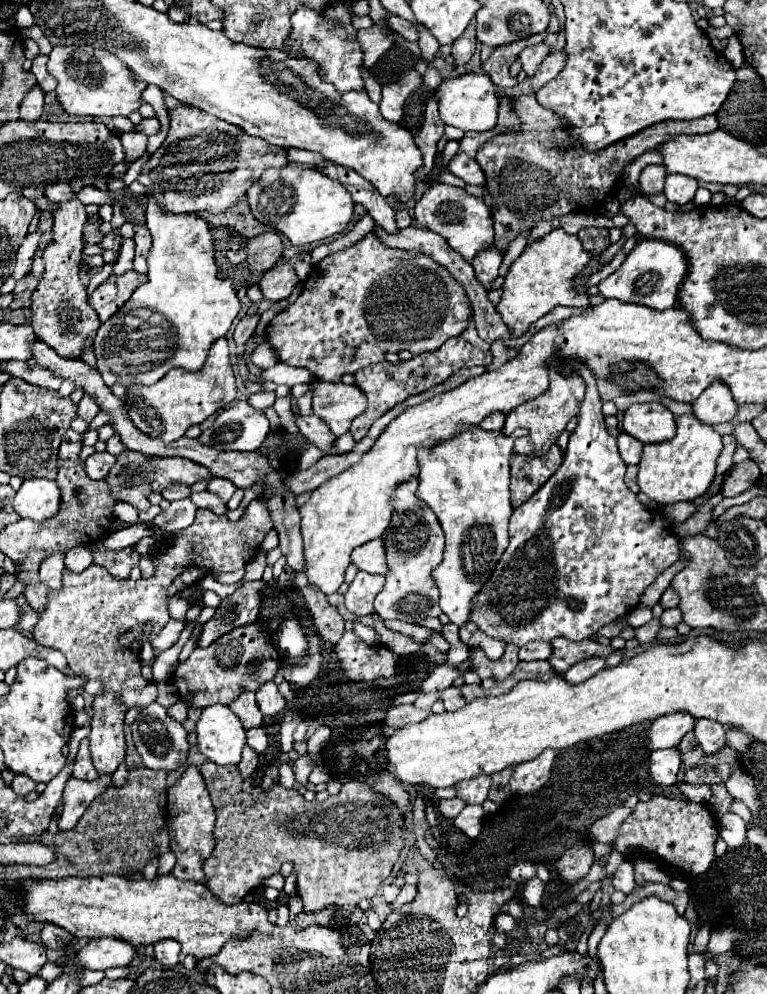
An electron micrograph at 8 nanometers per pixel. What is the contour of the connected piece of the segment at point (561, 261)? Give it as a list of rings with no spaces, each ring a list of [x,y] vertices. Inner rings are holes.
[[[562,227],[552,229],[544,237],[526,245],[520,257],[510,265],[500,301],[496,303],[496,311],[502,315],[504,323],[510,327],[512,337],[520,337],[534,321],[546,315],[556,305],[570,307],[588,307],[586,293],[572,289],[572,279],[584,269],[584,265],[592,259],[588,251],[582,249],[580,239],[576,235],[568,235]]]

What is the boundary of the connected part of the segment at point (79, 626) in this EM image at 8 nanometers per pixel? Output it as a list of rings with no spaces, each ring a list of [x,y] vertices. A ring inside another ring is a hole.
[[[258,497],[250,501],[246,507],[246,513],[238,521],[230,521],[226,515],[216,515],[210,509],[198,509],[196,519],[190,527],[170,533],[174,539],[166,549],[158,549],[152,553],[152,559],[158,559],[154,565],[154,575],[148,579],[124,579],[118,581],[114,579],[102,565],[92,563],[86,571],[74,573],[70,569],[62,571],[62,587],[60,589],[50,589],[48,593],[48,603],[38,615],[38,623],[32,629],[32,637],[36,643],[60,649],[64,657],[68,659],[68,665],[74,673],[84,675],[86,679],[100,679],[104,683],[104,693],[94,695],[94,715],[92,715],[92,729],[90,729],[90,753],[94,767],[98,773],[114,773],[116,767],[124,761],[126,755],[126,743],[124,743],[124,715],[132,707],[146,707],[156,701],[156,685],[148,679],[142,677],[142,659],[140,659],[140,647],[142,641],[152,641],[162,627],[168,623],[168,601],[174,595],[180,595],[186,587],[192,583],[200,581],[202,575],[212,573],[212,577],[218,577],[222,573],[238,571],[244,567],[258,551],[264,535],[272,529],[270,521],[270,511],[268,511],[268,501],[266,497]],[[150,625],[150,631],[144,633],[144,627]]]

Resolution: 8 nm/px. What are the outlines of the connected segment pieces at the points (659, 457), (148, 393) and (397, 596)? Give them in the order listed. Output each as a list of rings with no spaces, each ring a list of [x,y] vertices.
[[[692,413],[678,415],[676,425],[678,431],[674,439],[644,445],[644,453],[638,463],[638,487],[658,505],[672,505],[678,501],[694,501],[702,497],[716,477],[716,459],[722,451],[722,437],[710,425],[698,421],[698,417]]]
[[[226,337],[216,339],[206,357],[206,365],[196,373],[186,373],[182,369],[170,369],[156,385],[150,387],[130,387],[128,389],[128,415],[132,423],[150,437],[164,443],[180,439],[190,425],[198,425],[208,419],[218,409],[232,403],[236,397],[236,381],[232,365],[228,359]]]
[[[408,479],[406,483],[400,483],[394,493],[392,493],[392,507],[394,507],[394,515],[392,515],[392,527],[388,527],[382,535],[384,539],[384,547],[386,547],[386,559],[388,559],[388,573],[386,577],[386,585],[384,589],[376,595],[374,601],[374,611],[384,619],[384,621],[392,621],[392,619],[400,619],[406,623],[416,623],[416,621],[424,621],[428,617],[438,617],[442,611],[438,607],[438,585],[432,579],[432,569],[436,565],[440,565],[442,561],[442,551],[444,551],[444,531],[434,515],[434,511],[416,497],[416,487],[418,487],[418,479]]]

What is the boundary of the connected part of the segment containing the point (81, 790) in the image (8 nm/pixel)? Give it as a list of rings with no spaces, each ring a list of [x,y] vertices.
[[[102,774],[96,781],[82,781],[76,777],[70,777],[64,787],[64,809],[60,815],[60,829],[70,829],[76,825],[76,821],[84,815],[88,805],[112,783],[112,775]]]

